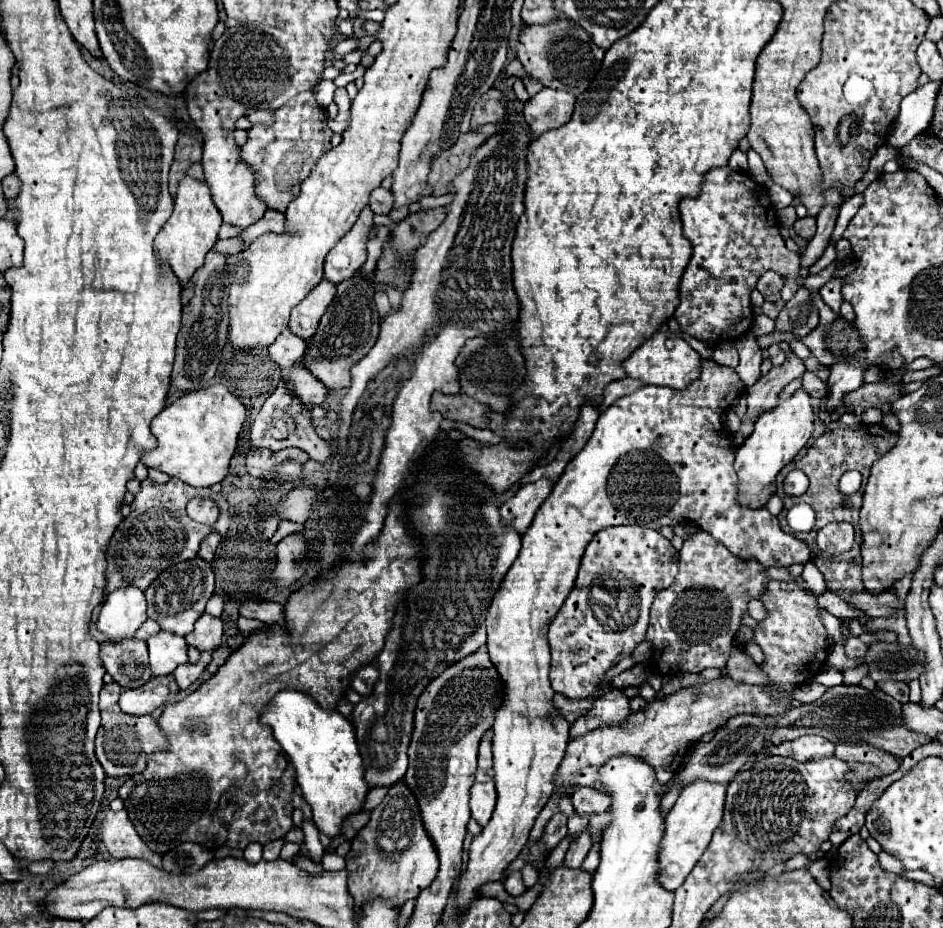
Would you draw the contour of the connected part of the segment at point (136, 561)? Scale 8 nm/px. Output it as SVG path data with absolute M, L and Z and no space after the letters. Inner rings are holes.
M151 479L141 481L141 491L137 493L131 505L131 515L123 519L107 551L107 593L133 583L141 591L145 591L147 585L167 567L197 557L199 545L211 533L211 527L201 525L187 517L185 505L195 495L211 495L211 499L217 501L221 509L221 517L215 523L215 529L221 535L225 535L229 529L229 503L221 493L213 493L211 489L195 489L189 487L187 483L181 483L179 479L169 479L163 485ZM117 543L119 543L119 553L117 553Z

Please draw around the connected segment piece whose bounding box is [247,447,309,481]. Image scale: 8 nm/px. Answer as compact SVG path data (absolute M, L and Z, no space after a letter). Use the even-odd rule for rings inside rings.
M253 449L247 453L247 471L251 477L263 479L263 481L273 481L275 479L275 469L283 461L297 461L297 463L307 463L309 455L301 449L283 449L283 451L269 451L269 449Z

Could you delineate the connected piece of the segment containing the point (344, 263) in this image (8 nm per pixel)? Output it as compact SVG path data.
M365 207L359 213L357 223L351 231L329 251L325 259L325 279L339 285L341 281L353 277L367 259L367 237L369 229L373 229L373 211Z

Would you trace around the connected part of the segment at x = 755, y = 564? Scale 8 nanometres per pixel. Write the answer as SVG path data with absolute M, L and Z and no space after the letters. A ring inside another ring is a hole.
M697 531L695 535L691 535L691 537L683 543L683 547L681 547L681 551L679 551L679 573L677 573L675 581L673 581L667 589L663 589L663 591L657 593L657 597L655 597L655 601L653 601L653 607L651 607L651 621L649 621L649 629L647 629L647 641L653 645L653 663L655 663L655 667L657 667L659 671L667 671L667 673L677 673L677 671L681 671L681 673L701 673L703 669L709 669L709 667L725 669L727 659L729 659L729 653L731 653L733 639L735 639L735 635L737 635L737 631L739 631L739 627L741 627L743 615L747 613L747 603L749 603L751 599L761 599L761 595L763 595L767 583L769 583L769 577L765 575L765 567L763 567L759 561L735 557L733 553L729 553L729 549L727 549L725 545L717 543L717 541L715 541L709 533L705 533L705 531Z

